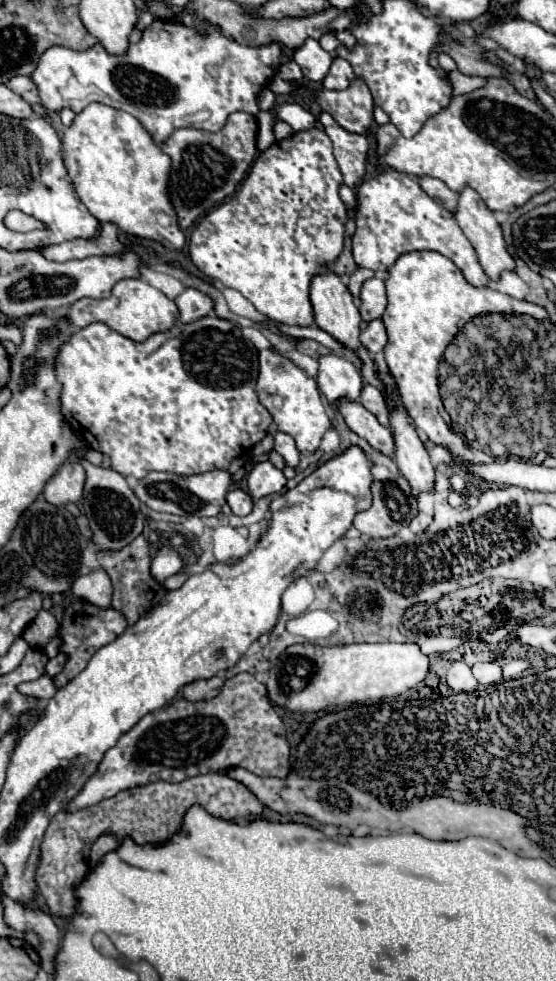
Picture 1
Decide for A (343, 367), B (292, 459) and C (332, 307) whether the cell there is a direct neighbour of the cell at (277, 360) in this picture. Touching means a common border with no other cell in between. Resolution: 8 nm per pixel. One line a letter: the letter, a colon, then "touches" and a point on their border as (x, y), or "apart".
A: touches (319, 390)
B: touches (292, 438)
C: apart

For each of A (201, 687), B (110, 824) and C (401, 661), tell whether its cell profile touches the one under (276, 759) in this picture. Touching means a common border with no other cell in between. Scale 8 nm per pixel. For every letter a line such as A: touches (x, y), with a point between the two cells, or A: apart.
A: touches (205, 698)
B: touches (143, 784)
C: touches (267, 691)

